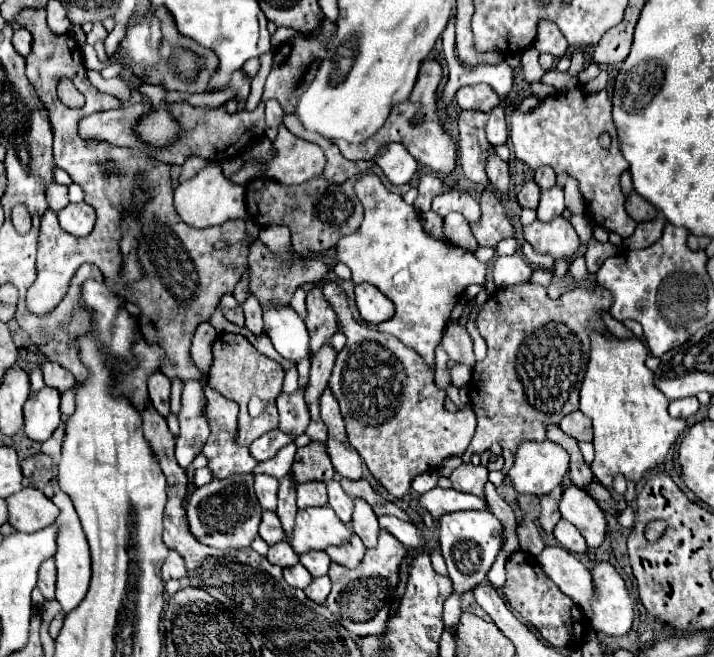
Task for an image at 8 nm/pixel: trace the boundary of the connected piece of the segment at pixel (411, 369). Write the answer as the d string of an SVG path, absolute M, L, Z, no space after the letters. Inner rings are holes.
M336 282L324 284L324 296L332 304L334 312L340 318L342 332L346 336L346 346L342 352L338 352L334 372L330 376L328 388L332 390L334 398L340 404L348 442L358 450L362 460L366 462L372 476L396 498L402 498L410 490L410 482L414 476L436 470L444 458L450 456L462 456L474 436L476 428L476 415L471 405L467 405L461 411L446 412L444 408L444 396L446 392L436 384L436 366L424 364L420 354L408 346L404 346L396 336L380 334L374 330L368 330L366 324L360 324L358 320L344 320L350 312L348 298L344 290Z

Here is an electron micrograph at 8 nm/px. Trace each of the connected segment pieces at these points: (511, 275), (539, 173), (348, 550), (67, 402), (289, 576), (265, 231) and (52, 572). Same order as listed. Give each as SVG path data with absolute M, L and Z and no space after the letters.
M518 254L498 258L493 268L493 279L498 288L526 282L530 278L530 274L532 274L530 264L526 264L522 260L522 256L518 256Z
M538 168L534 174L534 182L540 186L540 190L548 190L556 184L556 174L552 168Z
M352 536L352 540L348 544L344 544L344 548L328 548L326 550L326 554L330 556L332 562L346 566L346 568L356 568L362 562L364 552L366 552L366 548L358 536Z
M68 390L64 396L62 396L62 402L60 402L60 412L62 416L70 416L76 408L76 402L74 402L74 392Z
M296 564L292 568L284 568L284 580L294 588L302 588L304 590L312 582L312 576L302 564Z
M268 226L268 228L262 228L260 230L260 234L258 234L258 238L274 252L274 254L278 254L282 260L290 260L290 248L292 248L292 244L290 244L290 232L288 232L288 228L286 226Z
M54 558L44 560L44 564L38 570L38 588L40 592L50 600L54 598L54 586L56 584L56 568L54 568Z

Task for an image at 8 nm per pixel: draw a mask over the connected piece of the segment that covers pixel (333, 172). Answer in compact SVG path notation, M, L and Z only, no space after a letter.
M322 138L322 142L318 144L324 150L326 156L326 168L324 168L324 178L332 180L332 182L344 182L350 176L361 174L367 171L374 162L371 161L350 161L346 160L340 150L336 148L336 144L328 142L326 138Z

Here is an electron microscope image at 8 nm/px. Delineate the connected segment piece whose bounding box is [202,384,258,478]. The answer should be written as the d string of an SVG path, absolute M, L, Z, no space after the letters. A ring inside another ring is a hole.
M204 384L204 396L206 396L204 416L206 416L212 432L208 436L208 442L202 448L202 454L208 458L210 472L214 474L214 478L228 478L232 474L250 474L258 462L252 460L252 456L248 456L248 448L246 446L240 446L234 440L234 436L236 436L238 406L232 400L226 400L224 396L220 396L220 392L216 392L208 384Z

